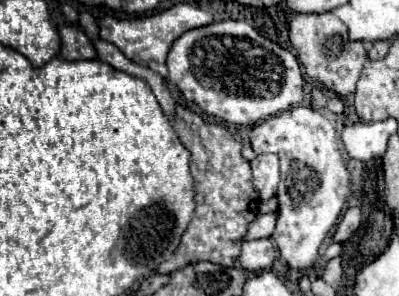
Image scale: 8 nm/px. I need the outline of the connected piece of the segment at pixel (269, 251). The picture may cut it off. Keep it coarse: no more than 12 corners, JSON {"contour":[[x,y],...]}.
{"contour":[[270,237],[242,243],[240,265],[248,271],[270,269],[276,247]]}

